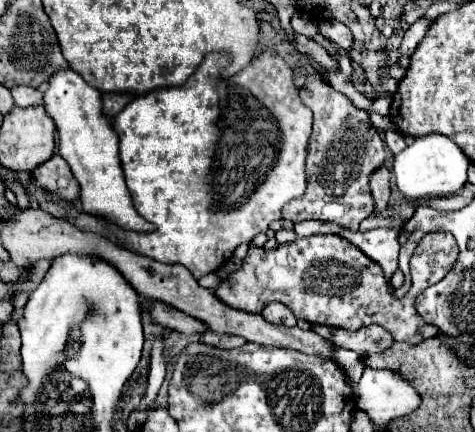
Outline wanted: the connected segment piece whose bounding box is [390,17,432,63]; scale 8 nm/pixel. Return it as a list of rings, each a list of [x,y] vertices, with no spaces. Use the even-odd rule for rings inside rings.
[[[426,17],[418,19],[416,23],[412,23],[410,29],[404,33],[404,41],[402,41],[400,49],[396,51],[396,55],[394,55],[394,51],[390,51],[390,59],[392,59],[392,63],[398,63],[398,59],[400,59],[402,55],[408,55],[408,57],[410,57],[410,55],[414,53],[416,45],[418,45],[418,41],[426,35],[426,31],[428,31],[430,25],[432,25],[432,21],[426,19]]]

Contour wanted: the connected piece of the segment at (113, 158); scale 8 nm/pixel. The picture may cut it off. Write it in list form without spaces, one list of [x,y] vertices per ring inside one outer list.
[[[72,69],[58,71],[50,77],[48,85],[50,87],[44,93],[44,107],[58,129],[58,151],[70,165],[76,181],[80,183],[82,209],[90,215],[104,217],[128,231],[152,233],[152,229],[156,227],[138,215],[130,199],[130,191],[126,187],[118,157],[118,135],[112,127],[110,117],[104,117],[102,113],[102,95],[98,93],[98,89],[90,87]]]

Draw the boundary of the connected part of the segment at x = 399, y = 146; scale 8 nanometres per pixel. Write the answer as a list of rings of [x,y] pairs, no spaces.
[[[386,133],[386,145],[388,145],[388,149],[390,149],[394,155],[400,153],[400,151],[406,147],[406,143],[404,143],[404,139],[402,139],[400,133]]]

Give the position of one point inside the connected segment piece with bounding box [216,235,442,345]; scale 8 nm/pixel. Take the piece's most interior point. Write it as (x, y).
(324, 279)

